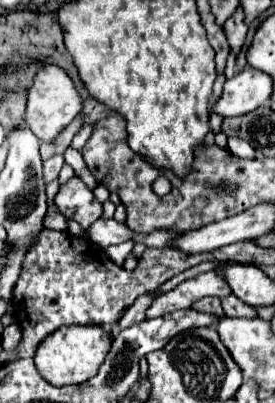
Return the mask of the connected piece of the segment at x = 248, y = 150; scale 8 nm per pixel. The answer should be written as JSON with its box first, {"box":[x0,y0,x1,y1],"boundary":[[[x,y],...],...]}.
{"box":[229,138,255,160],"boundary":[[[229,138],[229,152],[237,158],[247,158],[247,160],[255,158],[255,150],[249,146],[249,142],[241,138]]]}

